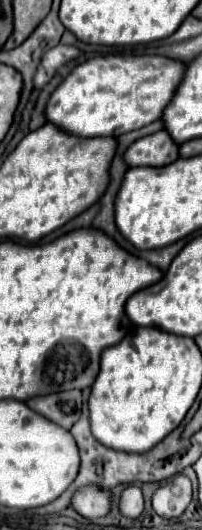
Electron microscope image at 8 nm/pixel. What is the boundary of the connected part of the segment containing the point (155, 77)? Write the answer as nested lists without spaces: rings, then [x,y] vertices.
[[[95,56],[75,66],[55,88],[45,106],[45,120],[71,136],[117,138],[159,120],[181,72],[181,62],[163,56]]]

